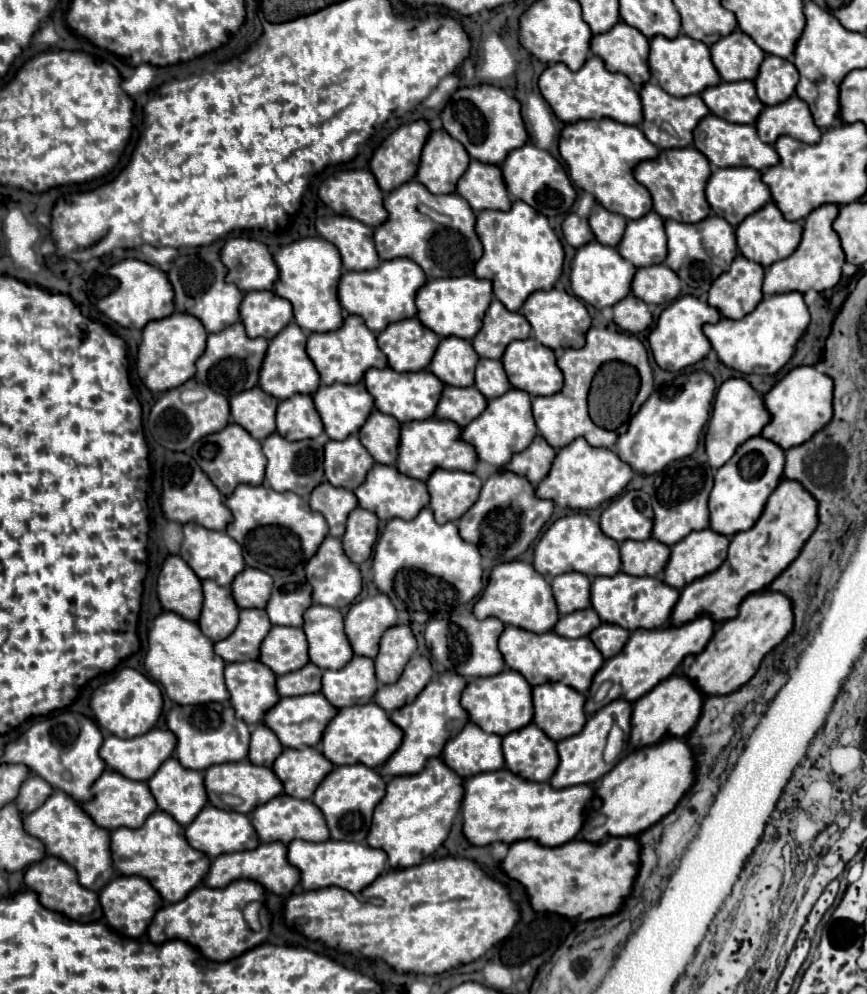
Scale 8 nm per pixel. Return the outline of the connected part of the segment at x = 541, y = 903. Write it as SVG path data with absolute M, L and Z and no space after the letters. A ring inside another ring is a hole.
M634 837L608 839L600 845L568 841L560 847L542 847L536 841L516 841L502 859L500 869L524 885L534 911L558 913L570 919L598 919L614 915L630 895L638 873L640 845Z

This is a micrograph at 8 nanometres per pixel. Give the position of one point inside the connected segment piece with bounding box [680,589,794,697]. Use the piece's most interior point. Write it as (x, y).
(731, 658)

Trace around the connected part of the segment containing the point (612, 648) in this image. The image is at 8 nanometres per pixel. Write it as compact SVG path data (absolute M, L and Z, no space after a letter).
M602 623L600 627L596 627L588 637L592 639L592 643L596 645L596 649L604 655L604 659L614 657L616 653L620 653L620 649L624 647L624 643L628 641L628 631L620 629L618 625L608 625Z

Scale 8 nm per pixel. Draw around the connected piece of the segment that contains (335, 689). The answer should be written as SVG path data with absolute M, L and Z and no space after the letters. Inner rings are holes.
M352 657L348 665L338 671L326 669L322 675L322 695L336 707L366 705L376 693L378 681L374 677L374 661L370 657Z

